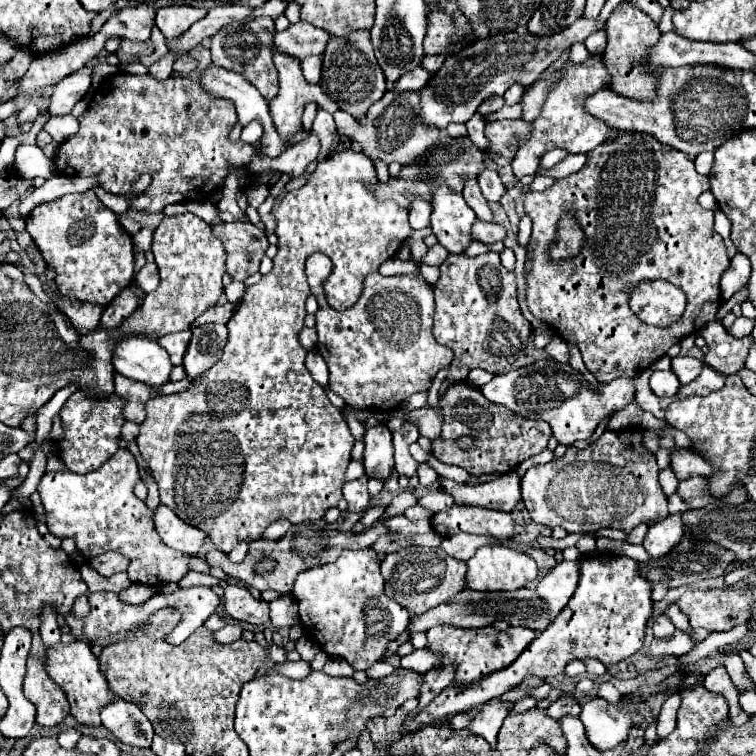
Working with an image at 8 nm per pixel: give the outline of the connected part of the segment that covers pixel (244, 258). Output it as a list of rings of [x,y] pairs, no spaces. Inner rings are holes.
[[[243,221],[219,223],[211,229],[225,247],[225,269],[233,281],[245,281],[249,275],[259,271],[259,263],[269,247],[267,235],[263,231]]]

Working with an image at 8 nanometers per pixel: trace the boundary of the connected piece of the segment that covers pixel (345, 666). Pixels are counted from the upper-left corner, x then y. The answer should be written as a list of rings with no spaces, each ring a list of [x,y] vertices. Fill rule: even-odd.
[[[329,659],[323,671],[333,677],[351,677],[353,675],[353,667],[345,659]]]

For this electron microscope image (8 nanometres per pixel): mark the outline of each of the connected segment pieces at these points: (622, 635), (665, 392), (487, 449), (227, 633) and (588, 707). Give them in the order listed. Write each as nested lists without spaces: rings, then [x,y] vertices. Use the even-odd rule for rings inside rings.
[[[587,555],[581,559],[581,579],[579,579],[579,585],[577,585],[577,591],[575,595],[571,597],[571,601],[565,605],[565,609],[559,613],[559,617],[555,617],[555,621],[543,631],[537,635],[537,639],[505,669],[501,671],[495,671],[491,675],[487,675],[485,679],[479,679],[477,683],[471,683],[471,685],[447,685],[423,711],[419,711],[417,715],[413,715],[409,721],[405,721],[399,729],[399,733],[403,731],[415,731],[415,729],[421,729],[421,727],[427,727],[427,725],[433,725],[435,721],[439,719],[447,719],[451,715],[457,715],[457,713],[463,713],[463,711],[469,711],[477,705],[483,705],[487,701],[491,701],[493,697],[499,697],[515,687],[519,687],[525,679],[531,679],[531,677],[539,677],[539,679],[547,679],[547,677],[555,677],[555,675],[561,675],[565,673],[565,667],[567,663],[579,659],[597,659],[601,661],[603,665],[613,665],[613,663],[621,663],[623,659],[635,655],[641,645],[643,645],[643,637],[645,637],[645,625],[651,617],[651,611],[653,611],[653,601],[651,601],[651,583],[645,581],[645,577],[641,577],[641,573],[637,571],[637,563],[629,557],[613,557],[613,555]]]
[[[653,371],[651,389],[659,397],[673,397],[679,391],[681,383],[673,371]]]
[[[469,383],[453,385],[439,401],[443,411],[443,427],[441,435],[433,441],[431,453],[447,465],[463,467],[471,475],[483,473],[509,473],[525,459],[547,449],[547,441],[551,437],[551,427],[541,421],[521,419],[513,415],[507,407],[495,405],[483,397],[481,391],[473,389]],[[471,437],[475,445],[471,449],[459,447],[457,439]]]
[[[227,623],[221,631],[215,633],[215,639],[219,643],[233,643],[233,641],[241,639],[241,633],[243,633],[243,629],[239,623]]]
[[[601,697],[585,703],[579,719],[585,725],[589,743],[599,751],[607,751],[623,743],[633,725],[629,701],[611,705]]]

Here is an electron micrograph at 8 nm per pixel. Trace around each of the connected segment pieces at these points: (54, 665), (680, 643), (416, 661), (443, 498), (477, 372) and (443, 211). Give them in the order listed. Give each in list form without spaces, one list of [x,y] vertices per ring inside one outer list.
[[[73,641],[69,645],[59,643],[57,649],[47,651],[47,673],[55,683],[65,689],[67,701],[71,705],[71,715],[77,719],[77,723],[87,727],[101,727],[99,711],[109,705],[115,695],[109,689],[109,683],[99,667],[99,659],[91,653],[91,647],[83,641]]]
[[[675,629],[673,637],[669,637],[669,639],[653,639],[649,657],[661,657],[661,655],[681,657],[681,655],[687,655],[697,645],[697,641],[693,639],[691,633],[693,633],[693,629],[687,629],[687,631]]]
[[[427,647],[425,649],[417,649],[413,651],[411,655],[407,657],[401,657],[401,667],[405,669],[413,669],[417,673],[427,673],[433,669],[433,665],[439,663],[439,653],[435,655],[433,651],[429,651]]]
[[[437,489],[437,491],[429,491],[427,495],[423,495],[419,499],[419,505],[427,507],[431,513],[439,513],[439,511],[447,511],[453,505],[453,497],[445,493],[443,489]]]
[[[476,368],[470,371],[468,382],[472,385],[483,386],[493,378],[493,375],[483,369]]]
[[[439,187],[439,191],[435,191],[431,229],[449,253],[459,255],[471,245],[471,227],[475,221],[477,217],[465,203],[463,195],[451,193],[447,187]]]

